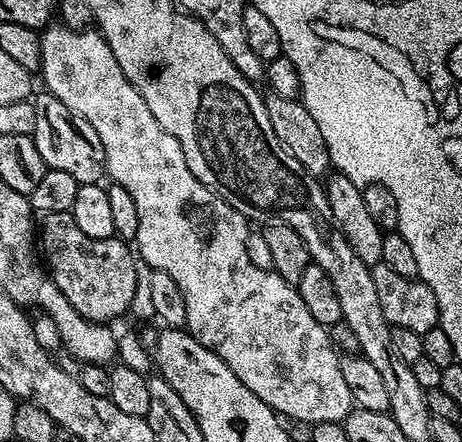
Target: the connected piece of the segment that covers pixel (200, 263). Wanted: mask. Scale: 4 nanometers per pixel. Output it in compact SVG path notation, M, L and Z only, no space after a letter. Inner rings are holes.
M57 22L46 27L40 37L39 76L45 79L44 87L55 98L59 98L67 110L75 110L75 114L87 118L95 134L99 134L99 142L103 142L108 179L123 186L139 209L136 255L152 271L171 274L171 278L175 278L175 286L183 290L183 298L187 302L185 328L189 335L207 346L207 350L223 358L231 374L235 374L235 378L239 378L239 382L243 382L251 394L258 396L286 421L298 420L306 426L325 422L342 423L355 405L351 390L347 390L341 356L333 347L329 328L311 318L307 305L303 303L303 298L299 298L294 285L283 282L283 278L279 278L275 271L268 272L259 270L259 266L251 266L251 258L247 258L250 221L207 186L203 186L195 174L191 174L191 166L187 166L187 158L183 158L179 142L175 142L175 138L171 138L171 134L167 134L167 130L155 122L155 114L147 110L147 102L143 102L139 90L135 90L123 70L119 70L119 62L115 62L115 54L111 54L111 46L107 46L100 32L71 30Z

